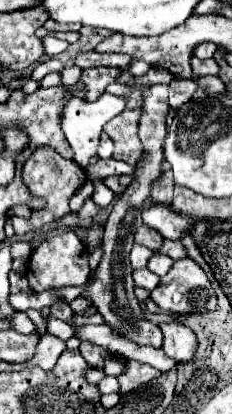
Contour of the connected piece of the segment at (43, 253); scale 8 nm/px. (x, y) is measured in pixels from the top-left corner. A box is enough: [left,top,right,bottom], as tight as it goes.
[26,232,90,292]

